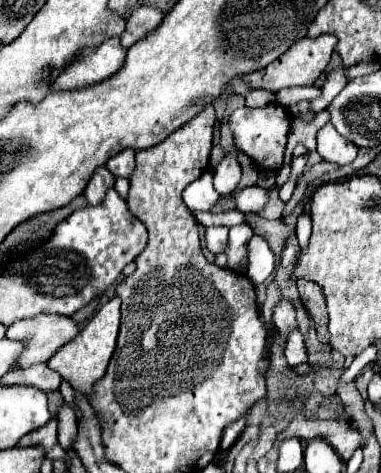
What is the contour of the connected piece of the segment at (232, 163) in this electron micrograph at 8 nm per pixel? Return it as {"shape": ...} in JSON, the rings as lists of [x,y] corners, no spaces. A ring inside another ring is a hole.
{"shape":[[[225,154],[221,162],[213,168],[213,184],[219,194],[231,194],[241,178],[241,166],[235,154]]]}

